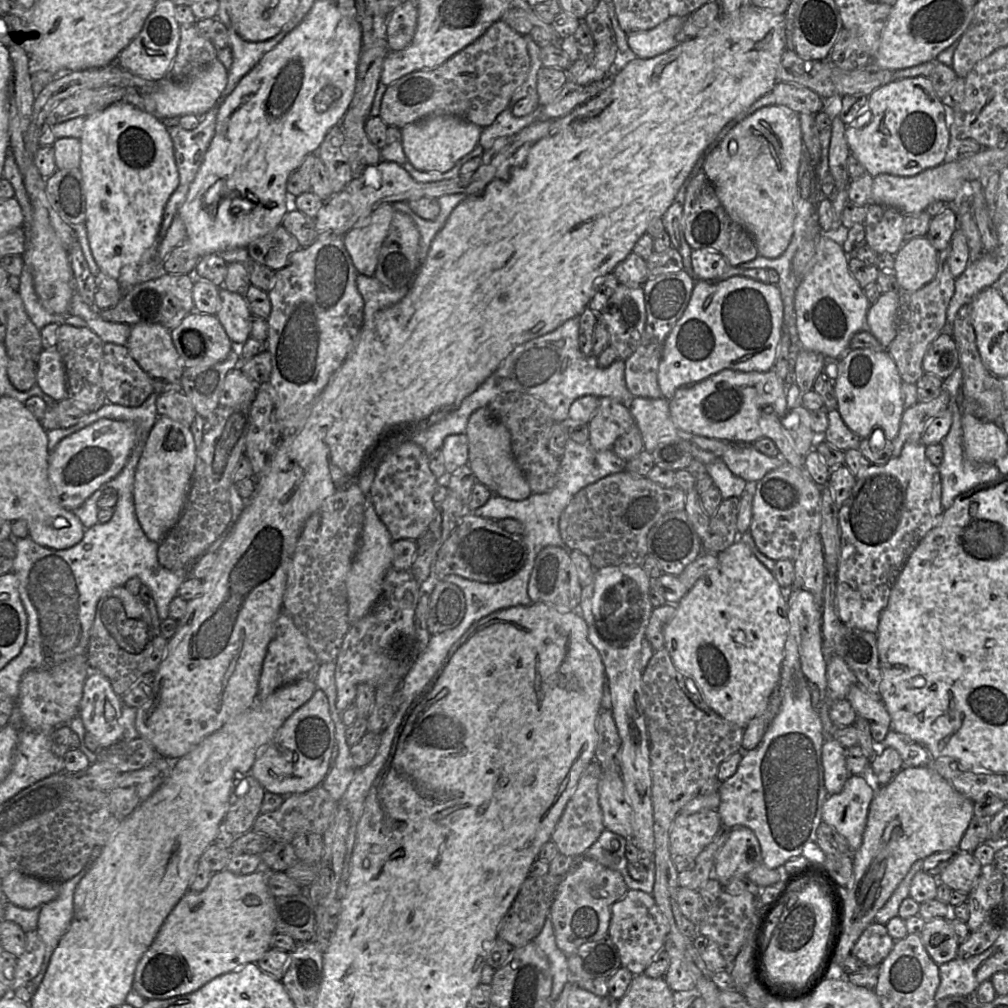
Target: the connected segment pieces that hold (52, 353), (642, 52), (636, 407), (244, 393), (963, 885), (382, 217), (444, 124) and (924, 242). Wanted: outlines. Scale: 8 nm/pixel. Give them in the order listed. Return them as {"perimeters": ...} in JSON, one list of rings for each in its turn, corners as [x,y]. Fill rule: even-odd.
{"perimeters":[[[[56,347],[42,349],[37,363],[36,385],[56,402],[68,398],[64,364]]],[[[671,16],[656,27],[627,34],[628,46],[639,58],[648,59],[675,48],[677,33],[686,17]]],[[[635,397],[630,405],[630,412],[639,428],[644,449],[654,451],[663,439],[675,439],[678,428],[669,411],[669,401],[665,398]]],[[[239,365],[225,377],[219,396],[219,406],[235,407],[254,400],[258,385],[240,369]]],[[[960,852],[938,877],[952,890],[969,894],[983,872],[983,867],[970,852]]],[[[382,203],[343,235],[345,249],[359,274],[373,276],[394,212],[391,203]]],[[[436,115],[401,128],[401,143],[407,161],[424,172],[447,172],[477,145],[482,128],[451,115]]],[[[927,236],[904,242],[894,255],[893,273],[900,290],[913,292],[929,283],[937,272],[938,253]]]]}

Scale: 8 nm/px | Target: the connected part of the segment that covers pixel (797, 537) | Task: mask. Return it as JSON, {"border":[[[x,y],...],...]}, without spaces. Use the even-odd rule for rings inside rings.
{"border":[[[784,463],[756,484],[749,531],[759,552],[774,561],[794,561],[803,541],[821,527],[821,487],[800,469]]]}

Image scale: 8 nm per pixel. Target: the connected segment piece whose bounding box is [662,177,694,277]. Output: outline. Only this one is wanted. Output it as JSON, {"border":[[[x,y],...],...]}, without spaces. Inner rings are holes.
{"border":[[[686,178],[670,207],[662,216],[665,230],[669,234],[671,245],[681,255],[683,261],[683,270],[690,276],[694,277],[691,253],[692,249],[688,245],[684,234],[683,206],[685,201],[685,193],[687,186],[692,178]]]}

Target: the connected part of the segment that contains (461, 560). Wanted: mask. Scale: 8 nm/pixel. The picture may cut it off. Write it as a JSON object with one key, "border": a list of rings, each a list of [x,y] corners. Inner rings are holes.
{"border":[[[465,511],[456,528],[439,548],[431,565],[431,578],[439,579],[453,574],[480,583],[498,583],[516,574],[526,558],[523,536],[503,530],[494,520]]]}

